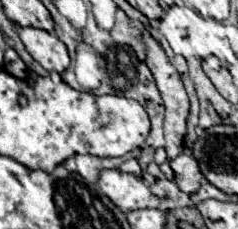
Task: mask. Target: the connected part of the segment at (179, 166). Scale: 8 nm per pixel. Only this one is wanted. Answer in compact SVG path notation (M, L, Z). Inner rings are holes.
M177 156L175 160L169 162L173 172L175 172L175 184L187 192L187 194L193 194L195 190L199 190L199 178L201 178L201 172L199 172L199 166L197 166L197 160L193 156Z

